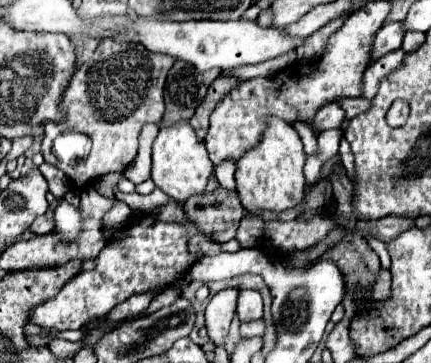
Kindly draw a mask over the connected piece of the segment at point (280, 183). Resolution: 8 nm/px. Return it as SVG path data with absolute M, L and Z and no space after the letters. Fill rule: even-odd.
M267 116L265 126L267 128L259 144L237 160L237 170L235 170L241 204L251 214L257 214L259 210L283 212L287 208L293 208L297 202L301 202L305 194L305 178L303 178L305 152L299 134L289 122L275 116Z

